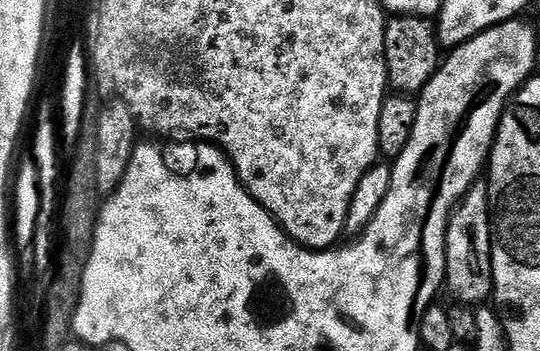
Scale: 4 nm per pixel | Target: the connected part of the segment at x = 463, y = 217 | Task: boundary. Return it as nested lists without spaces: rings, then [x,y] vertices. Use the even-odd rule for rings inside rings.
[[[483,186],[469,188],[448,216],[448,230],[444,233],[446,261],[446,291],[460,305],[480,305],[493,294],[492,290],[492,207]]]

